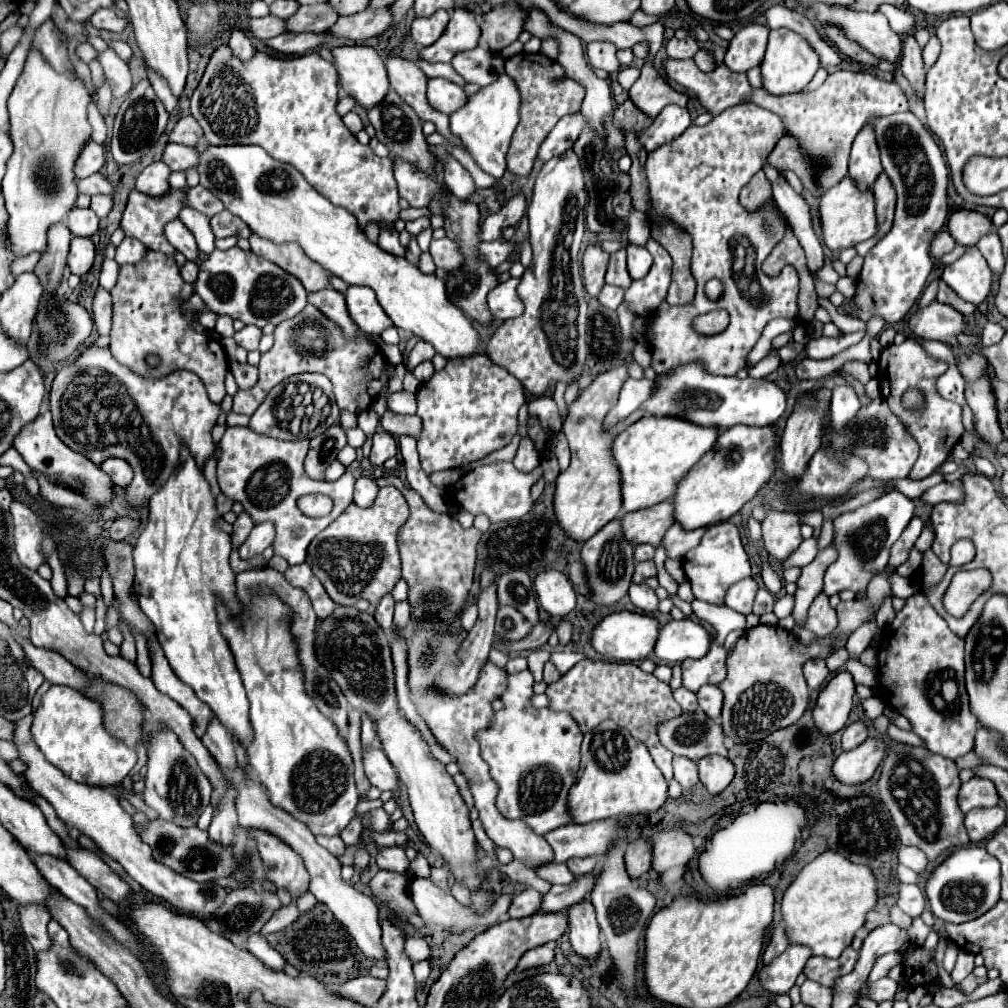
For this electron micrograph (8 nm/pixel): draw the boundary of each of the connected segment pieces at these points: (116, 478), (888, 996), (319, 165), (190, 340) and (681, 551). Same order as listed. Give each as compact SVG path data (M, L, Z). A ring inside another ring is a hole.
M107 458L103 464L101 464L101 470L105 470L105 474L109 474L111 482L117 486L117 488L125 488L131 484L133 480L133 470L131 466L121 460L121 458Z
M881 978L881 980L877 980L871 986L865 984L865 988L861 990L861 994L869 994L875 1002L893 1000L895 998L895 992L897 992L897 982L891 980L891 978Z
M221 44L209 58L205 74L195 88L189 108L191 116L197 118L203 128L203 138L211 146L219 144L257 144L265 148L275 160L295 166L305 180L335 206L349 210L361 230L369 222L393 224L399 220L399 194L393 178L393 168L389 158L379 158L369 146L357 142L357 138L345 128L341 116L337 114L337 70L331 62L323 60L317 52L305 56L271 56L267 52L255 50L249 62L241 62L229 50L229 44Z
M147 250L147 256L143 262L135 264L135 266L121 266L119 272L119 280L117 286L111 290L113 296L113 328L111 328L111 352L113 356L129 366L131 370L135 370L141 376L151 376L151 378L159 378L159 376L167 376L173 370L189 370L195 372L201 382L207 388L209 400L213 404L221 404L221 400L227 396L225 392L225 374L229 372L229 360L227 360L227 352L223 348L223 344L219 340L213 340L209 334L197 334L191 328L191 322L195 322L195 314L183 314L179 310L181 302L187 300L193 294L193 286L187 284L181 278L179 266L175 264L173 258L161 254L161 252L153 252ZM147 356L159 356L159 364L157 366L149 366L147 364Z
M673 524L673 526L667 530L667 534L665 534L665 538L663 538L661 544L667 548L667 556L669 556L669 558L679 560L679 558L685 556L687 550L695 548L695 546L701 542L705 530L707 530L707 528L683 530L683 526Z

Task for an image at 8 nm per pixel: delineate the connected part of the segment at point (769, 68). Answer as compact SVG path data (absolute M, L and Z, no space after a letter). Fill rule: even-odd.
M789 28L771 30L767 52L765 52L765 58L761 62L763 86L769 94L781 96L781 94L801 92L811 82L811 78L815 76L819 66L821 66L819 64L819 54L815 52L815 48L811 44L807 44L807 40L803 36L799 36L797 32L793 32Z

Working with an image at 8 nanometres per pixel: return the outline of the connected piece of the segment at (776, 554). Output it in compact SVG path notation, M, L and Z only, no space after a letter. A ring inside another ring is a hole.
M769 510L761 526L765 550L779 562L797 550L797 546L803 542L799 534L799 518L793 512Z

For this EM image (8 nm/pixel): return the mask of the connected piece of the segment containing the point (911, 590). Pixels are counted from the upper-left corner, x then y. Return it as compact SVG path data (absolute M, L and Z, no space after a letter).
M896 571L891 572L889 581L891 582L893 595L899 598L907 599L918 591L918 588L914 586L910 578L906 579L905 577L899 576Z

